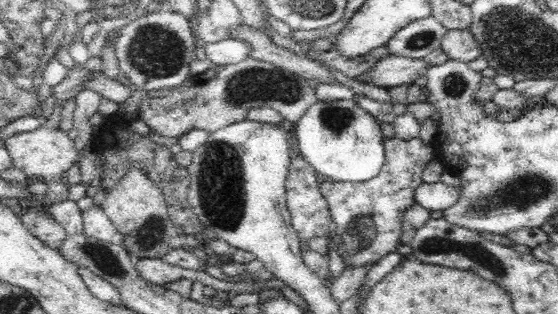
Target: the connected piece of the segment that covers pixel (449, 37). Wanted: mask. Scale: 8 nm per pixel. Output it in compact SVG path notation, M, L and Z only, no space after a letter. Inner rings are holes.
M469 29L449 30L442 39L440 47L448 54L448 59L464 63L482 57L482 48Z

